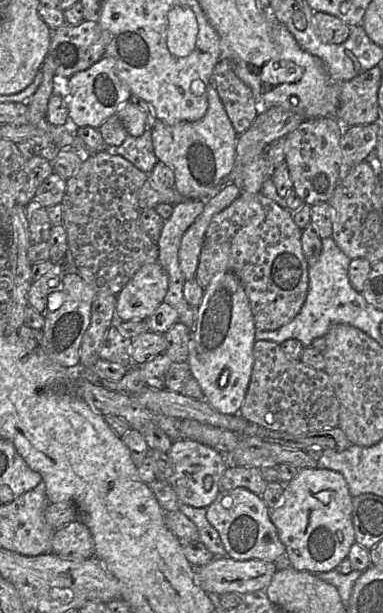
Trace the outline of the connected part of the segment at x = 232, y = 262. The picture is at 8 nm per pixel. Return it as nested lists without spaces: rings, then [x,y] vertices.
[[[242,192],[240,196],[235,199],[231,205],[225,208],[223,211],[216,214],[205,234],[202,250],[199,257],[199,263],[196,271],[195,279],[202,288],[206,288],[211,281],[212,277],[220,272],[232,272],[240,280],[246,295],[249,299],[252,314],[255,321],[255,328],[261,331],[273,331],[289,323],[294,317],[300,312],[307,296],[309,287],[309,276],[308,276],[308,263],[303,255],[302,244],[301,244],[302,230],[297,226],[293,219],[293,212],[287,208],[282,208],[276,202],[270,200],[264,196],[261,192],[259,193],[248,193]]]

